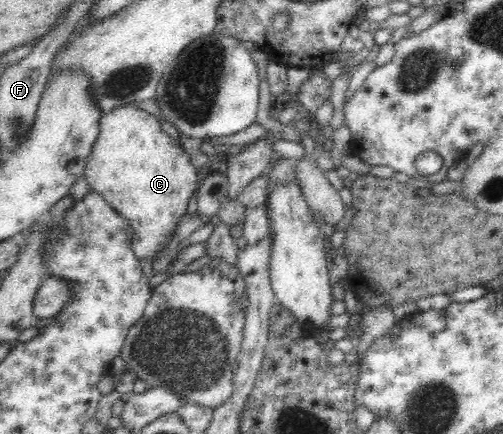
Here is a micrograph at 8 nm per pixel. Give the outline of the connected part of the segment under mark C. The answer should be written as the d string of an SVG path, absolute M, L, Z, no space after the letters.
M135 102L113 108L101 115L99 133L89 153L82 177L87 183L87 190L102 195L109 205L128 219L133 230L133 253L143 263L147 257L153 257L167 245L169 235L173 233L179 219L187 213L187 203L198 187L195 167L179 141L163 130L159 119L139 108Z

